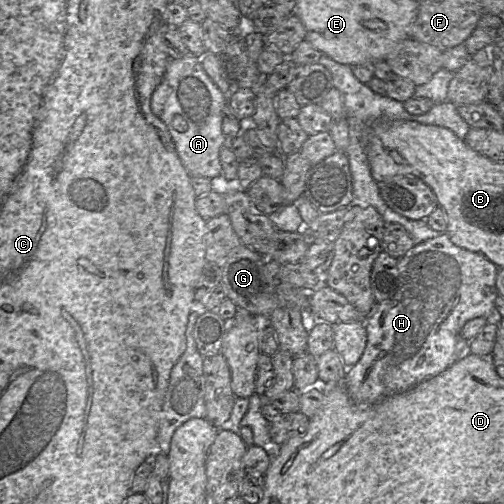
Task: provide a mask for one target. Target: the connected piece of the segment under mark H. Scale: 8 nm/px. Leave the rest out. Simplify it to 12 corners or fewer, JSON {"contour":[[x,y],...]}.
{"contour":[[447,233],[397,263],[343,384],[374,405],[463,355],[498,267]]}

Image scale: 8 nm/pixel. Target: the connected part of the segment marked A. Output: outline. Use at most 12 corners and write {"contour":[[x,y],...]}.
{"contour":[[191,53],[151,98],[191,177],[222,175],[228,95]]}

